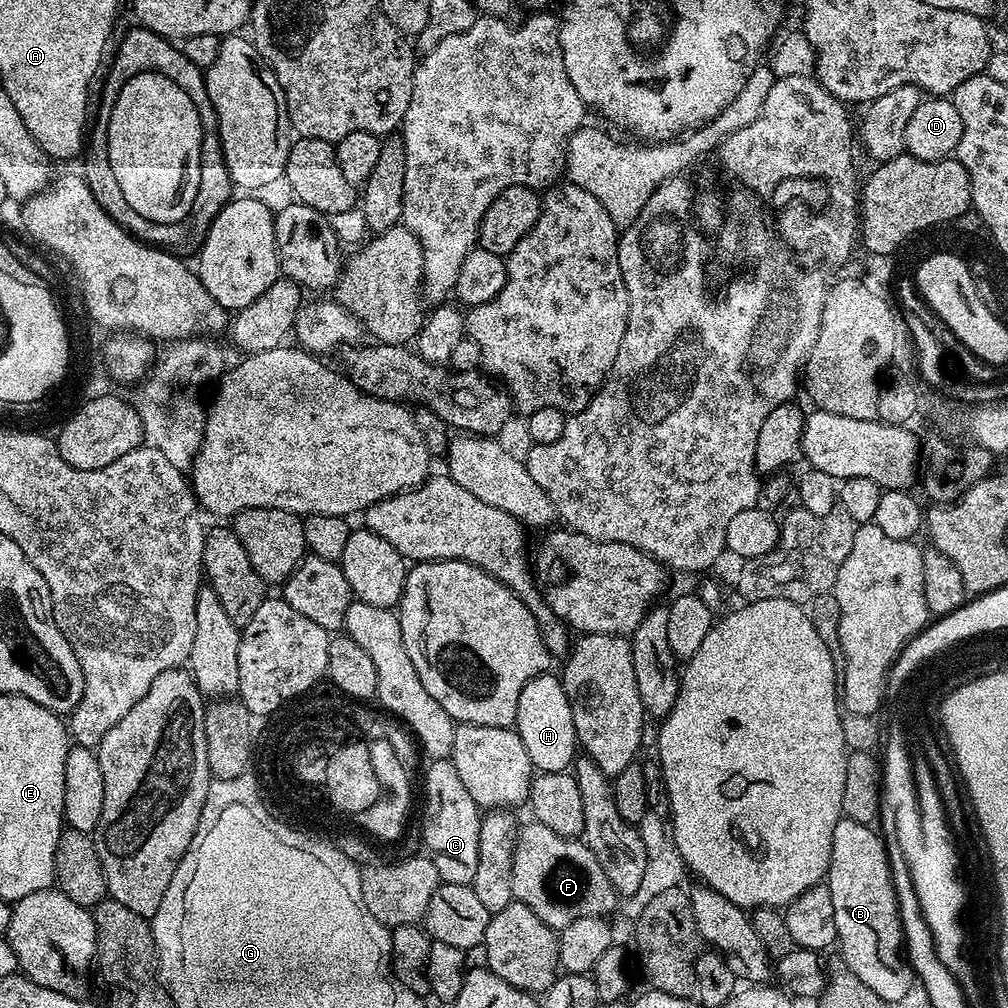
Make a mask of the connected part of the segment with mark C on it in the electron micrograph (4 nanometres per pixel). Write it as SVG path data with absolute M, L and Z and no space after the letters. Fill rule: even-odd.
M451 759L433 760L427 765L428 773L424 776L424 821L420 824L420 836L424 839L423 851L434 862L441 881L445 884L471 884L478 871L478 838L482 809L470 798L458 770L454 770Z

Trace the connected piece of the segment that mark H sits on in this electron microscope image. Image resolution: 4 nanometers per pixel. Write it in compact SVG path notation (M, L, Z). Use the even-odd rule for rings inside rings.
M552 675L535 676L526 682L526 686L522 686L522 695L518 697L518 714L514 727L537 773L569 771L578 756L574 714L570 710L564 681L559 675Z

